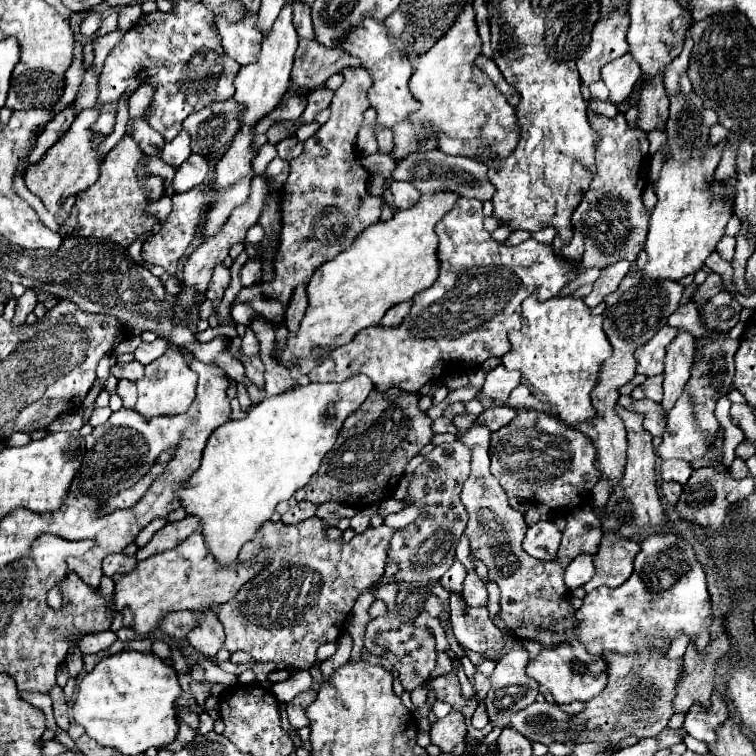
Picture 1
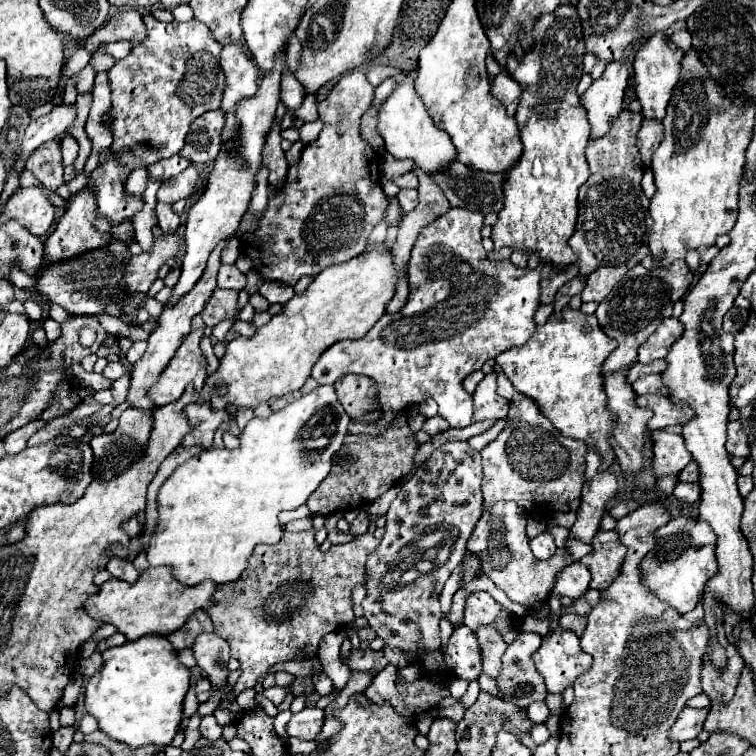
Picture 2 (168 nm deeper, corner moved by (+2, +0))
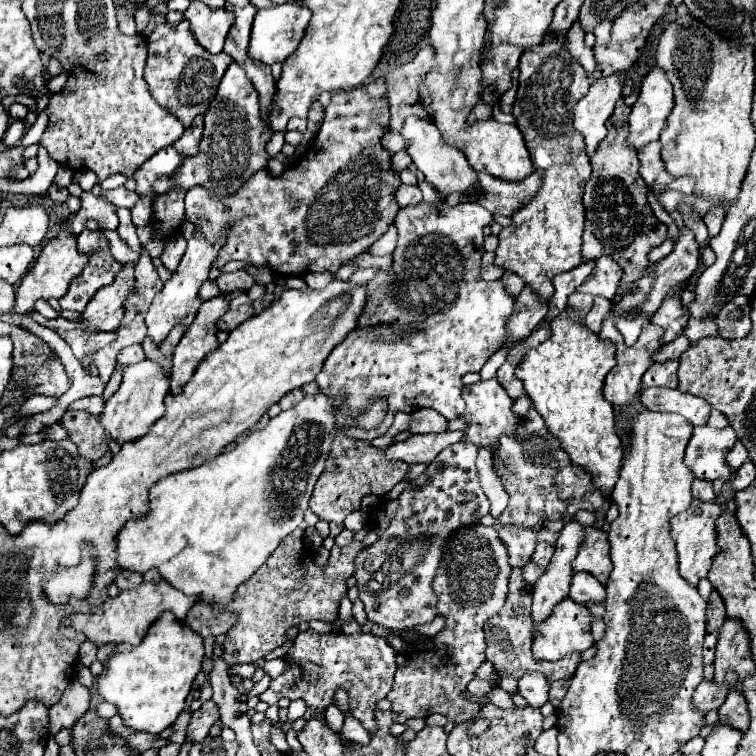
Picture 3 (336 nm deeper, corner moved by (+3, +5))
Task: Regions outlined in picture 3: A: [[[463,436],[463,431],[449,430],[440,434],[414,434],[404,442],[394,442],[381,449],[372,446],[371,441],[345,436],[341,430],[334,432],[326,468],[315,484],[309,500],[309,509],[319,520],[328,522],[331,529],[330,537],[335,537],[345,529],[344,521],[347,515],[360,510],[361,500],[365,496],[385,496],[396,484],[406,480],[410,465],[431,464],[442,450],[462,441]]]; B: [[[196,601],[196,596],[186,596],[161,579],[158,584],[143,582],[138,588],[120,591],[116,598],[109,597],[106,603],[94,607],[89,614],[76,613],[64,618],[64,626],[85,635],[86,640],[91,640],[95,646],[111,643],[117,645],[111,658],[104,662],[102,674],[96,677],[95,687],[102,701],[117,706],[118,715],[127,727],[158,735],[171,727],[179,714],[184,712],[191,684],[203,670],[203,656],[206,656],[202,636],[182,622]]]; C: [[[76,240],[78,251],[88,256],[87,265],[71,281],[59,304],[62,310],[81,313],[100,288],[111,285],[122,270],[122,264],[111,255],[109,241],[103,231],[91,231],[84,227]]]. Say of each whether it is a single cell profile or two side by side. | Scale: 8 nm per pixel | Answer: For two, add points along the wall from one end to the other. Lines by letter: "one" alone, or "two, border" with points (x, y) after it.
A: two, border (384, 448), (384, 455), (388, 459), (403, 460), (409, 465)
B: two, border (181, 621), (172, 612), (165, 611), (146, 630), (138, 644), (116, 644)
C: one

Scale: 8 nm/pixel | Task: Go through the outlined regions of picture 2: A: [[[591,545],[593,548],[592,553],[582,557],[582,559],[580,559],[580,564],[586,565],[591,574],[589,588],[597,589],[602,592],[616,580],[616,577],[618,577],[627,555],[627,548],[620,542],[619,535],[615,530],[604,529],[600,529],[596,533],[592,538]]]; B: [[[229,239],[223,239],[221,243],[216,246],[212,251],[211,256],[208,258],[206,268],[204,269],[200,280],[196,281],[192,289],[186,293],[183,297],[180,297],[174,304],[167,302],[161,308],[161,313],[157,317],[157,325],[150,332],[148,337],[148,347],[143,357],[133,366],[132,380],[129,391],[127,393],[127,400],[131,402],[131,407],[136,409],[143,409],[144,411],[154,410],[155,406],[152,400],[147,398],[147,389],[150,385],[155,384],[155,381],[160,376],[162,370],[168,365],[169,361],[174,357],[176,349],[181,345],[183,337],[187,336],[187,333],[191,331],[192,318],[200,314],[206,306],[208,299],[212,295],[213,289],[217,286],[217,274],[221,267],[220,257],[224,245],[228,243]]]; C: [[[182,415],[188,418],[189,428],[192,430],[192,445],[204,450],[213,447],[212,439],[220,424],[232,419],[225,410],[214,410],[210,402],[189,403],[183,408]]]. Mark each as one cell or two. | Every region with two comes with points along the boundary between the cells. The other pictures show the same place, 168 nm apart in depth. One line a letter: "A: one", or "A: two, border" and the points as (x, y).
A: one
B: one
C: one

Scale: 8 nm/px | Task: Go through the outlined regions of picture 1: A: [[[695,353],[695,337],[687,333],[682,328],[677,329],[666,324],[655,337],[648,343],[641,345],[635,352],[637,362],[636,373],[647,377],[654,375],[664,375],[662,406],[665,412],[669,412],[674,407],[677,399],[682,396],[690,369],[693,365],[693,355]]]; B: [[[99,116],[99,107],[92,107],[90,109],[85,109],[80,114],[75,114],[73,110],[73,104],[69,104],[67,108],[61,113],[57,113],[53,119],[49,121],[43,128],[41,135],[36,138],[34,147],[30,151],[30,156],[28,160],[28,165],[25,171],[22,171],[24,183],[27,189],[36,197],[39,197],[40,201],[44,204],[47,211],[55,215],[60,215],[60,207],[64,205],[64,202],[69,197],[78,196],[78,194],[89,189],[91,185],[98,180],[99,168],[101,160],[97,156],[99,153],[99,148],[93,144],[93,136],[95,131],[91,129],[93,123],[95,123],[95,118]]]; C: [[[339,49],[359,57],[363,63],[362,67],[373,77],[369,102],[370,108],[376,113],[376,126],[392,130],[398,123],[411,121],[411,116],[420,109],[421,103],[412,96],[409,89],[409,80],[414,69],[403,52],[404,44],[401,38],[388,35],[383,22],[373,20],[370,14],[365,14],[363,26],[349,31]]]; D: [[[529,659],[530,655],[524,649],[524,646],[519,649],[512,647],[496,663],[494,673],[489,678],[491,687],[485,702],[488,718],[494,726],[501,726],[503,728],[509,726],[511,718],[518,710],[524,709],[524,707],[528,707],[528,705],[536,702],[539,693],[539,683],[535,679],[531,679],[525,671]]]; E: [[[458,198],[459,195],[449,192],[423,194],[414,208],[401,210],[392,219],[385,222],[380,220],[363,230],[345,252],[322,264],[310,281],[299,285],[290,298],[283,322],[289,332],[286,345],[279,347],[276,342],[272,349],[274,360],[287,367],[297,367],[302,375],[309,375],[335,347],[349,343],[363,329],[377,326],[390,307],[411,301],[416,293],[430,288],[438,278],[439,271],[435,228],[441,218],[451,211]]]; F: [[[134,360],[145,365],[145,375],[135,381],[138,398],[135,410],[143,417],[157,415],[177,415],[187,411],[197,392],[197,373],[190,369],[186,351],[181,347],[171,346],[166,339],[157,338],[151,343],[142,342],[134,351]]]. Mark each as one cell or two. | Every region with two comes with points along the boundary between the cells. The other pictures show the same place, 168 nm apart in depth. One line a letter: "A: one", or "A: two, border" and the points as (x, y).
A: two, border (679, 329), (673, 341), (666, 348), (666, 354), (663, 358), (663, 373)
B: two, border (76, 115), (69, 129), (43, 157), (36, 163), (28, 164)
C: one
D: one
E: two, border (307, 284), (307, 306), (297, 328), (289, 332)
F: two, border (170, 345), (164, 352), (145, 366)

